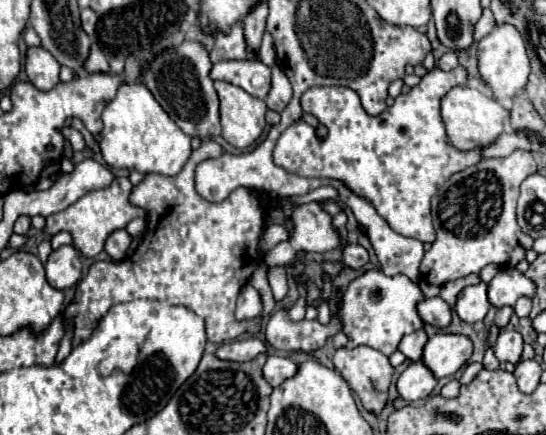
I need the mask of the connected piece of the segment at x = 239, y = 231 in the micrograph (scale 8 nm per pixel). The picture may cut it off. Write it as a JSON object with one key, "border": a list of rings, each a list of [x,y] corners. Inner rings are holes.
{"border":[[[204,139],[202,145],[192,151],[188,163],[176,177],[150,173],[142,183],[132,187],[130,205],[144,209],[146,233],[140,237],[140,243],[130,257],[118,263],[96,261],[76,285],[72,303],[62,311],[64,327],[68,321],[74,323],[72,347],[78,347],[92,335],[98,321],[112,305],[132,299],[158,299],[192,309],[206,321],[206,335],[212,343],[234,341],[242,333],[260,333],[260,315],[254,319],[234,321],[234,309],[242,287],[258,267],[248,255],[248,241],[262,239],[266,215],[270,209],[278,207],[278,199],[248,187],[238,187],[232,197],[222,203],[202,199],[194,189],[194,169],[200,161],[220,155],[222,147],[212,139]]]}

